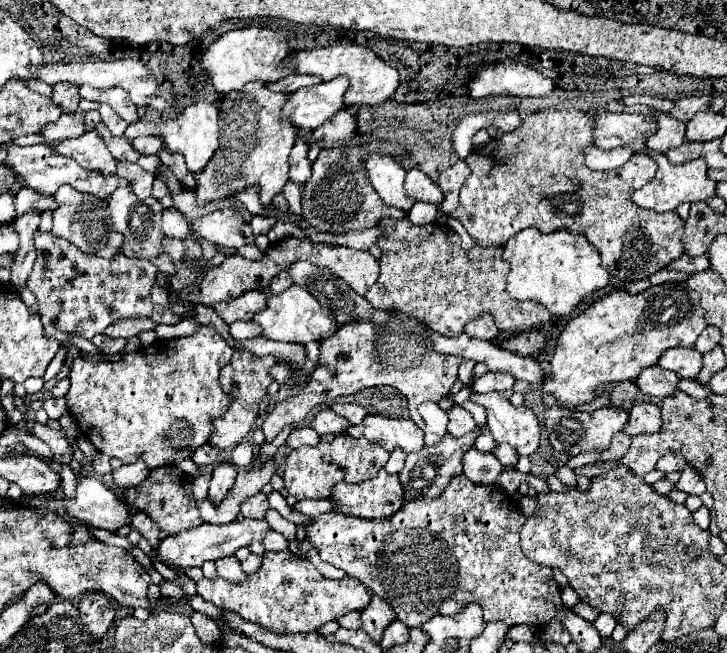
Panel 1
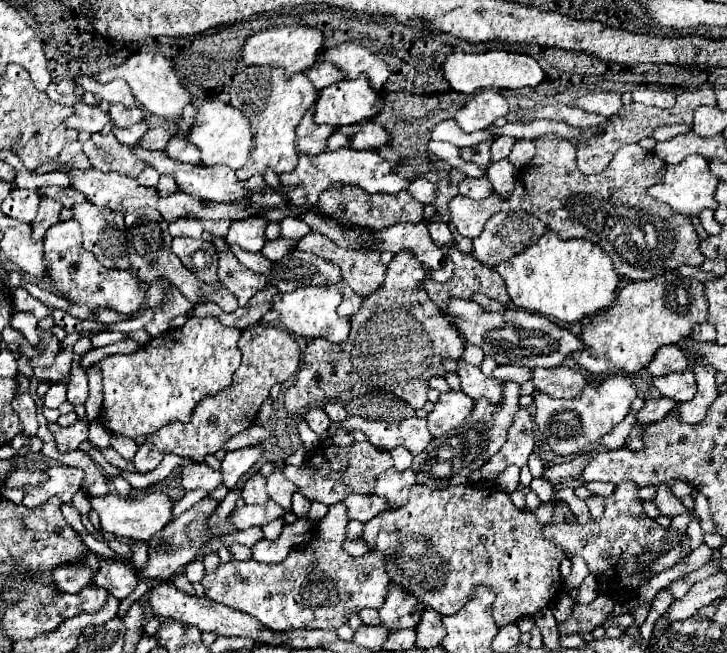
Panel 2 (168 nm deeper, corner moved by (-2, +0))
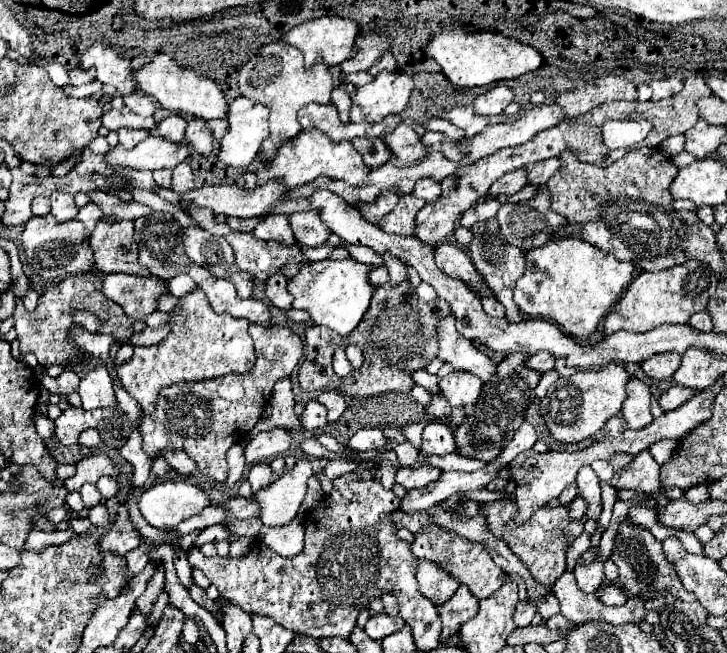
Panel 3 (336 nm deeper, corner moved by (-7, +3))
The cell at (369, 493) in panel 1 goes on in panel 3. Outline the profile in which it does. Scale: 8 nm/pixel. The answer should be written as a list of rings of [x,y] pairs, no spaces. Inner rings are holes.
[[[424,465],[420,469],[404,467],[396,473],[396,483],[404,485],[406,489],[422,489],[422,487],[430,485],[432,481],[436,481],[440,475],[442,475],[442,471],[432,465]]]

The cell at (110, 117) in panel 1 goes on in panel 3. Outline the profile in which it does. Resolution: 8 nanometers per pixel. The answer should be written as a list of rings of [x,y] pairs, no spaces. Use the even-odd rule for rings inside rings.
[[[134,91],[134,93],[126,95],[124,97],[124,103],[126,103],[126,107],[130,107],[134,113],[138,113],[142,117],[150,117],[156,111],[154,99],[148,97],[146,93],[140,93],[140,91]]]

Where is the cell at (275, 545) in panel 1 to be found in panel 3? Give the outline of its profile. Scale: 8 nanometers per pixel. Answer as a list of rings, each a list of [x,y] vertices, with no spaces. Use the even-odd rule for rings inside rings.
[[[302,457],[296,461],[292,471],[286,471],[280,479],[276,479],[268,489],[254,493],[260,505],[260,521],[266,527],[286,525],[298,513],[298,507],[306,495],[306,483],[314,475],[312,463]]]

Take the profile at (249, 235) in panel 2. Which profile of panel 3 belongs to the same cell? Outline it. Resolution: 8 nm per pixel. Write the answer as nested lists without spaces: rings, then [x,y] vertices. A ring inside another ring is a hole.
[[[270,215],[266,217],[256,229],[254,235],[262,241],[278,241],[284,247],[292,247],[296,245],[296,237],[292,233],[292,229],[288,229],[288,217],[280,217],[280,215]]]

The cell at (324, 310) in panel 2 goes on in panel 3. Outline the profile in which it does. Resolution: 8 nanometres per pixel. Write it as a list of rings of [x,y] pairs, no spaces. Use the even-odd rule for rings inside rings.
[[[352,257],[302,263],[298,275],[288,281],[288,291],[294,297],[294,309],[308,311],[316,325],[330,327],[332,331],[346,337],[356,329],[370,305],[372,293],[376,289],[376,285],[370,283],[372,269],[374,265],[358,263]]]

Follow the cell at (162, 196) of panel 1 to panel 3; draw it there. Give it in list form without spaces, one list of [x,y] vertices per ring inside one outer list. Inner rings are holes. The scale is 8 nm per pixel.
[[[180,163],[180,165],[174,169],[172,191],[176,191],[176,193],[186,193],[188,189],[194,189],[194,169],[190,167],[190,163]]]

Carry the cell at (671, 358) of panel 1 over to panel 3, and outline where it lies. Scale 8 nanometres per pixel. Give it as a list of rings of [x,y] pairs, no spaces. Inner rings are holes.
[[[674,351],[652,355],[646,361],[642,361],[640,367],[652,379],[670,379],[680,367],[680,355]]]

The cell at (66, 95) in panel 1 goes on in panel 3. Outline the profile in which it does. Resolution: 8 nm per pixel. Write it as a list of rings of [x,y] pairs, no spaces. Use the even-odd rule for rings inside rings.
[[[76,67],[69,71],[69,79],[70,84],[73,86],[88,84],[95,80],[95,69],[90,68],[88,70],[84,70],[81,67]]]

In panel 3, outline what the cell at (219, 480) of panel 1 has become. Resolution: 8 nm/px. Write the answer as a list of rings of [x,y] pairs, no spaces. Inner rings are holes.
[[[276,427],[272,431],[262,431],[246,447],[246,463],[254,463],[266,457],[276,457],[284,451],[288,451],[292,441],[292,433],[284,427]]]

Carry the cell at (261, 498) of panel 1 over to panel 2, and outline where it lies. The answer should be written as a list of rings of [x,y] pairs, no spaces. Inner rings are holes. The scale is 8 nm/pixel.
[[[253,474],[245,482],[243,500],[245,500],[245,504],[265,504],[269,500],[269,494],[265,490],[265,478],[261,474]]]

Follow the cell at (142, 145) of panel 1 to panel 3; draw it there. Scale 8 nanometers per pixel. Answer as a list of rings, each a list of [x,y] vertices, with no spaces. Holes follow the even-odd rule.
[[[170,115],[170,117],[166,117],[164,121],[158,123],[156,133],[160,137],[168,139],[168,141],[182,143],[184,141],[184,133],[186,133],[186,125],[188,125],[188,121],[182,115]]]

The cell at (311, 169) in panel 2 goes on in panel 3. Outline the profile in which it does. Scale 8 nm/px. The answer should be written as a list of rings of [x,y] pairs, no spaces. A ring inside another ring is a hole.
[[[310,129],[310,131],[300,131],[292,141],[286,141],[274,159],[266,163],[266,159],[258,153],[258,157],[252,161],[252,169],[248,169],[258,177],[258,185],[266,185],[272,179],[280,179],[280,185],[286,189],[294,189],[298,185],[306,185],[314,181],[320,175],[328,175],[332,179],[340,179],[348,185],[362,185],[370,173],[370,167],[362,161],[362,155],[354,149],[350,141],[342,143],[332,143],[322,131]]]

